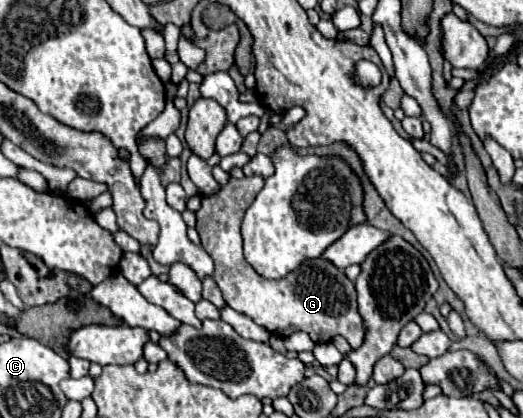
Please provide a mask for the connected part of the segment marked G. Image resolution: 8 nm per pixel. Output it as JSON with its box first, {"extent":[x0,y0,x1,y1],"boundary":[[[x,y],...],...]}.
{"extent":[196,175,364,349],"boundary":[[[258,175],[230,179],[228,185],[222,187],[216,195],[202,197],[202,205],[196,211],[198,217],[196,231],[202,239],[202,247],[214,259],[216,265],[214,277],[226,305],[230,305],[234,311],[250,317],[254,323],[262,325],[264,329],[280,337],[286,337],[292,331],[304,331],[312,337],[314,343],[328,343],[332,341],[332,337],[342,335],[352,345],[352,349],[358,349],[364,339],[364,325],[356,307],[354,283],[330,261],[326,259],[308,261],[300,265],[300,269],[276,281],[260,277],[246,263],[242,255],[240,223],[246,209],[252,205],[258,191],[262,189],[262,183],[264,179]]]}

